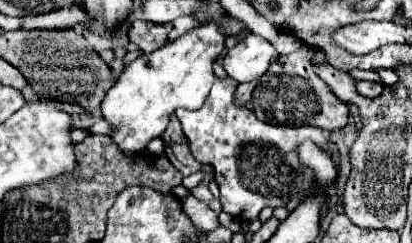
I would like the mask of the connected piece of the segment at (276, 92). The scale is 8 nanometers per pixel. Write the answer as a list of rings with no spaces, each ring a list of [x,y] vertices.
[[[301,46],[287,56],[277,56],[267,74],[259,78],[259,84],[253,90],[253,112],[261,122],[281,124],[281,126],[319,126],[325,130],[337,130],[347,124],[349,108],[345,102],[337,100],[337,96],[329,90],[329,86],[315,74],[311,66],[313,58],[311,46]]]

